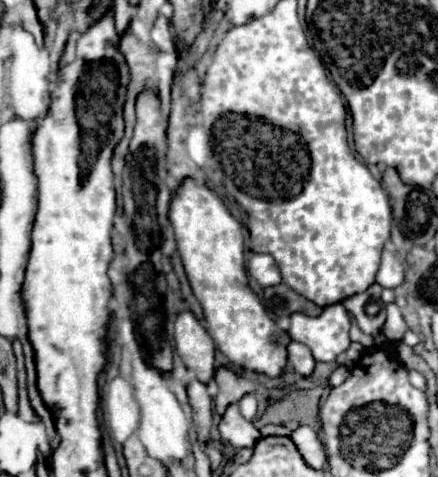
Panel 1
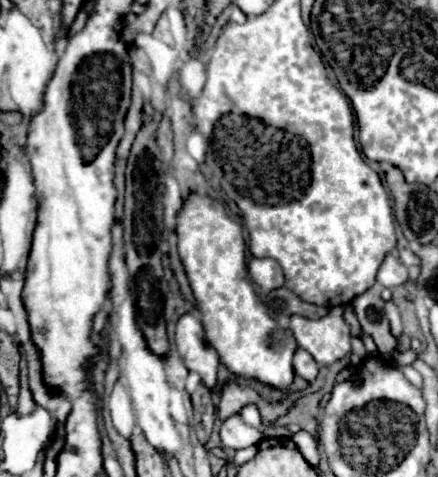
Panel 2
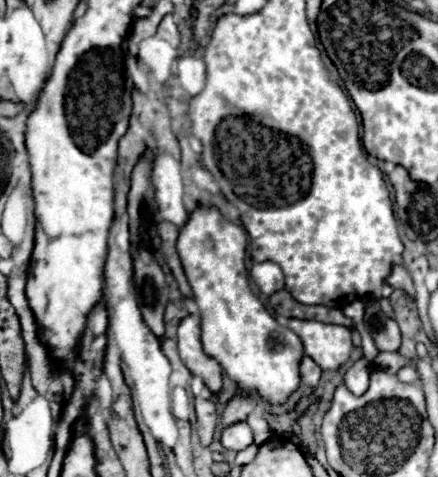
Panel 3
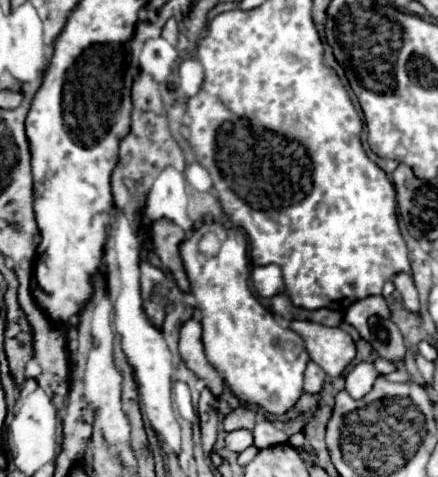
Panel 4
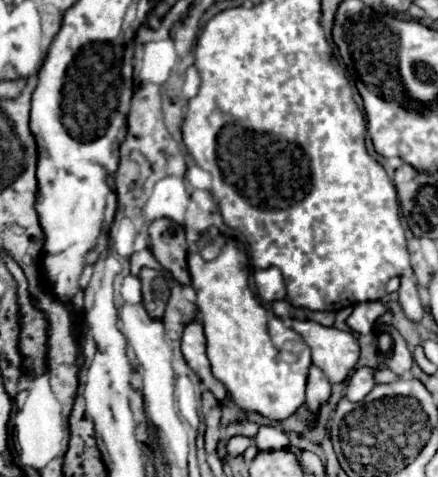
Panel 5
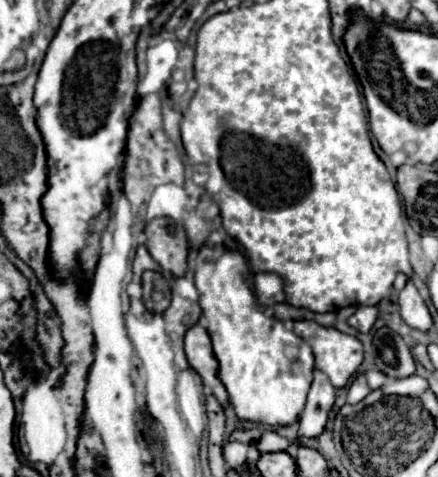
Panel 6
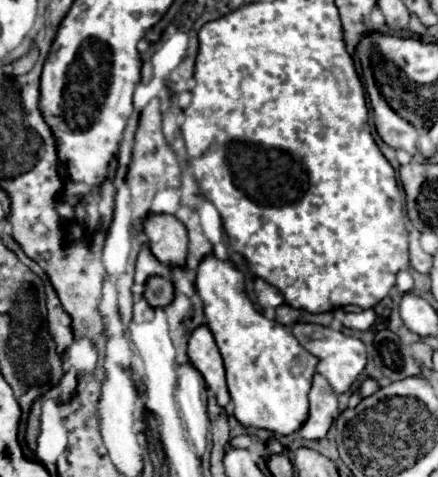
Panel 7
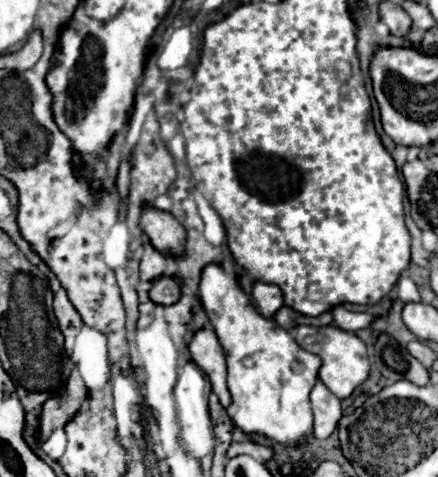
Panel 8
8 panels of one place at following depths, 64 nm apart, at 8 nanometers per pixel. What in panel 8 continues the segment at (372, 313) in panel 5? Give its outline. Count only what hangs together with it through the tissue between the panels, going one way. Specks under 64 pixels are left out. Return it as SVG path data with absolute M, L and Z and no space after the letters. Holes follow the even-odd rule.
M336 306L332 310L332 314L334 314L334 322L342 330L348 330L348 332L356 332L356 330L368 328L372 324L372 314L368 314L368 312L350 312L344 306Z

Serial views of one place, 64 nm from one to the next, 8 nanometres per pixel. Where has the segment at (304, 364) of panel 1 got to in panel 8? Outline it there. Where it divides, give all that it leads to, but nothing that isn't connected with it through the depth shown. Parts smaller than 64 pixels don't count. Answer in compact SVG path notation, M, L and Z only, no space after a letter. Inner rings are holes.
M318 380L310 392L310 402L312 402L312 412L314 412L312 436L328 438L336 430L338 420L342 418L340 400L332 396L332 392L328 392L328 388L324 388L324 384L320 384Z

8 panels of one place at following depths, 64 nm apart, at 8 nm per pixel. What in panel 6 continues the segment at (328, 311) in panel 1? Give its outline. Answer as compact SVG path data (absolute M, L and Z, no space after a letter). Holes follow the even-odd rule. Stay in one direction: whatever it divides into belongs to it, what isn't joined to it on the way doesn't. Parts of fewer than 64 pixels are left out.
M296 320L294 322L294 332L312 348L314 352L314 364L318 370L322 370L334 388L342 388L348 384L350 376L356 374L358 366L362 364L362 358L364 358L364 350L362 350L362 342L356 338L356 336L350 336L350 334L344 334L336 328L326 328L326 326L320 326L316 322L310 322L310 320Z

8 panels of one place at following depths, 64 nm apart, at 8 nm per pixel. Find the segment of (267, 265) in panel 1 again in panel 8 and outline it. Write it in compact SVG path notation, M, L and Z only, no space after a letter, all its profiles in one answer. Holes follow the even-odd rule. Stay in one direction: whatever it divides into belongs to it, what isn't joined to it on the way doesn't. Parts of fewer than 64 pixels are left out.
M264 282L254 284L252 298L254 298L254 304L256 304L256 308L258 308L258 312L262 316L276 314L284 304L282 290L278 286L274 286L274 284L264 284Z

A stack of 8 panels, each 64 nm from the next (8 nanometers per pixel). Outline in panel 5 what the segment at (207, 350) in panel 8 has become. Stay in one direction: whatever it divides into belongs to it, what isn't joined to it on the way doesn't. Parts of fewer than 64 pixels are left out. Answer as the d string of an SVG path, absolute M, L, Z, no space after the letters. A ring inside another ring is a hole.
M196 320L186 324L186 328L184 328L182 354L184 354L186 364L198 374L198 378L208 386L208 390L216 396L216 400L224 400L226 388L224 388L224 384L220 384L220 380L216 380L212 376L212 368L210 368L208 356L206 356L204 330L202 330L202 324Z

